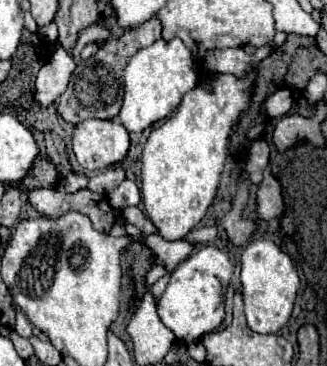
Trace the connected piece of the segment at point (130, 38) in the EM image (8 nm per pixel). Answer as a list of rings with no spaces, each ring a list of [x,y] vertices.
[[[152,18],[146,24],[142,24],[140,28],[126,30],[120,38],[114,38],[114,40],[102,44],[92,58],[88,58],[84,62],[80,60],[76,64],[74,76],[70,78],[66,92],[56,102],[58,114],[66,122],[72,122],[72,124],[80,124],[88,118],[104,118],[104,120],[116,118],[122,108],[122,94],[124,94],[124,80],[122,78],[124,78],[126,64],[130,62],[130,58],[138,50],[142,50],[142,48],[150,46],[154,40],[158,40],[160,32],[162,32],[160,20]]]

